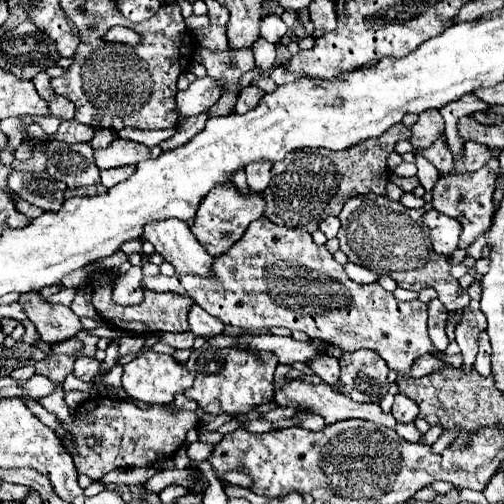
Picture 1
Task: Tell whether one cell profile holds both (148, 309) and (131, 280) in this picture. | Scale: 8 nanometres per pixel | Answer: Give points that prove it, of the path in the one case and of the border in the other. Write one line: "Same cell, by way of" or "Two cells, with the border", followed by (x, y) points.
Two cells, with the border (114, 279), (112, 285), (111, 298), (112, 301), (114, 303), (117, 303), (118, 305), (139, 305), (144, 298), (144, 289)

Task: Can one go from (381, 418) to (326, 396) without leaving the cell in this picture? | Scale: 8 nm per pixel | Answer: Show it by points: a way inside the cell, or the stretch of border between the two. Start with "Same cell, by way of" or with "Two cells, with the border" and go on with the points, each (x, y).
Same cell, by way of (353, 412)

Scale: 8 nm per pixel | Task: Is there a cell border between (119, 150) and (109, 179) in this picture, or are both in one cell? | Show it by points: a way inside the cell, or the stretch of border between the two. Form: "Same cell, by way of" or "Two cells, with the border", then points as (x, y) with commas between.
Two cells, with the border (101, 170), (115, 169), (118, 167), (125, 167), (130, 165), (136, 166)

